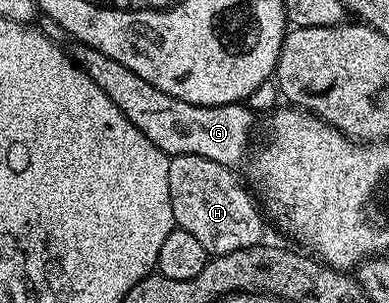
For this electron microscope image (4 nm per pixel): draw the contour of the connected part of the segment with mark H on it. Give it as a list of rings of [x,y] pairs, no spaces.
[[[177,154],[171,158],[171,217],[174,225],[190,232],[211,256],[241,252],[242,249],[261,246],[265,242],[263,226],[259,223],[260,211],[257,206],[255,211],[250,192],[243,187],[242,180],[235,173],[232,167],[217,164],[217,160],[209,160],[205,156]]]

